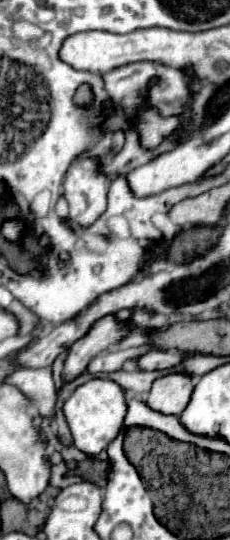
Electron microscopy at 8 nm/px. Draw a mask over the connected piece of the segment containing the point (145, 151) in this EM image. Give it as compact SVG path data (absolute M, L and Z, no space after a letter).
M129 128L125 134L125 146L123 150L113 158L111 164L103 164L103 172L107 176L115 176L115 174L127 174L151 160L155 160L159 154L169 152L173 148L179 146L179 140L175 140L173 136L167 136L157 148L143 148L139 142L139 134L135 128Z

